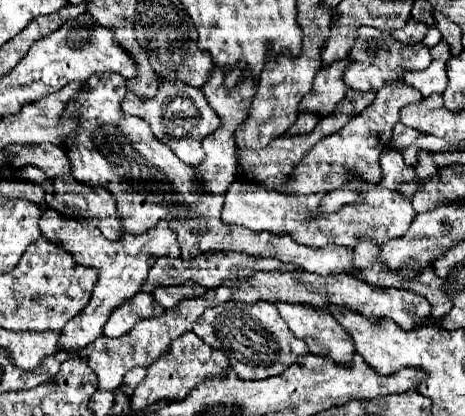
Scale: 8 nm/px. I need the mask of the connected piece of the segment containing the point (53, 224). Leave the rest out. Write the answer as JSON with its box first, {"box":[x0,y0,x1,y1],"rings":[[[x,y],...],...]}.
{"box":[39,210,179,350],"rings":[[[47,210],[41,216],[39,228],[45,238],[61,244],[69,254],[73,254],[77,264],[95,266],[99,270],[99,280],[95,284],[89,306],[85,306],[85,310],[81,310],[77,318],[71,318],[67,322],[65,330],[61,332],[59,350],[77,350],[91,344],[95,338],[99,338],[103,334],[103,326],[109,318],[109,312],[141,290],[141,284],[145,282],[151,268],[149,266],[151,258],[179,256],[179,244],[177,244],[175,232],[171,232],[169,228],[169,222],[159,222],[157,226],[153,226],[153,230],[147,230],[145,234],[125,234],[117,242],[111,242],[101,234],[99,228],[89,226],[87,222],[77,222],[73,218],[57,214],[55,210]]]}

